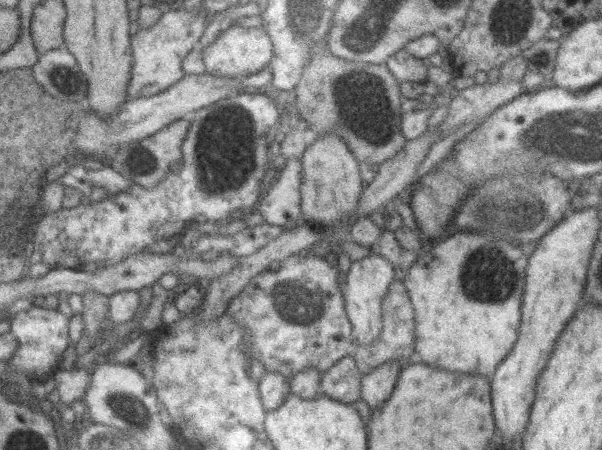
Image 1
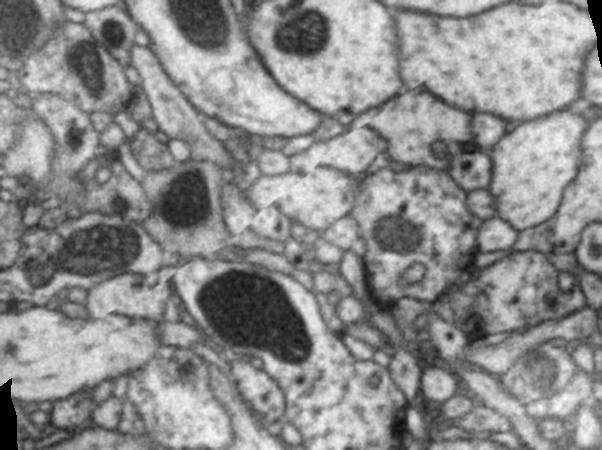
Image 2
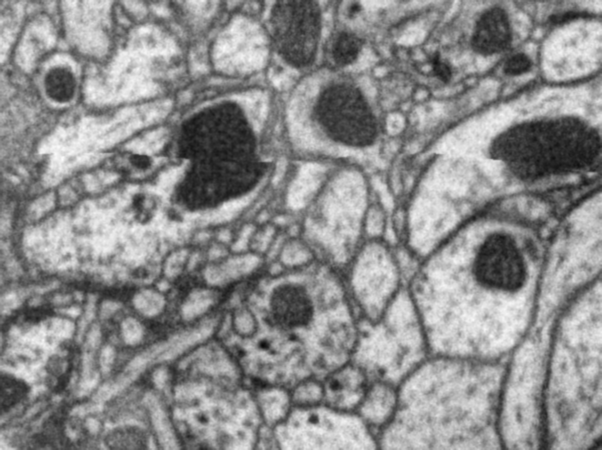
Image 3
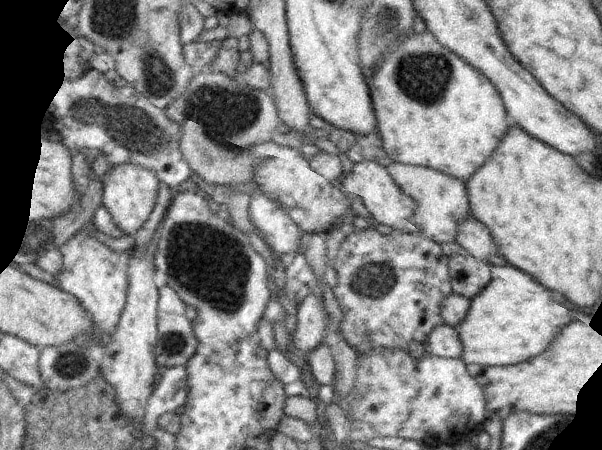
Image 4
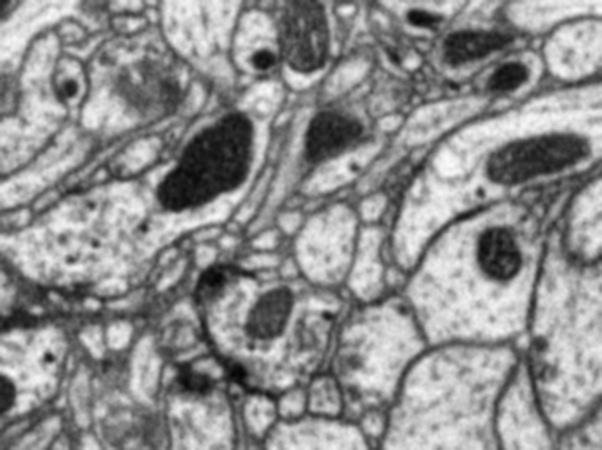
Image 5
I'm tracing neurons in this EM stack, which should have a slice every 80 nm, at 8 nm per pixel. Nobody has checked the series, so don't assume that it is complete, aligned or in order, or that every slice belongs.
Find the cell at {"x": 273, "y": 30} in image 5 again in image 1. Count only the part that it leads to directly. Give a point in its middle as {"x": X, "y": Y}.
{"x": 240, "y": 52}

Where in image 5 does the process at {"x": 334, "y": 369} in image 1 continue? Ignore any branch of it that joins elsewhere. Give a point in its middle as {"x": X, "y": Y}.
{"x": 323, "y": 396}

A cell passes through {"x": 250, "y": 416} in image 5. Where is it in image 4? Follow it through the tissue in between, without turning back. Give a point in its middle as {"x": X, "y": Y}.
{"x": 444, "y": 342}

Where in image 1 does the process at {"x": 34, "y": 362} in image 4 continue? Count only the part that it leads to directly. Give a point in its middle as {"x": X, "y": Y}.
{"x": 47, "y": 21}

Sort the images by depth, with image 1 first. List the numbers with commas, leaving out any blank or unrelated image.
1, 4, 3, 2, 5

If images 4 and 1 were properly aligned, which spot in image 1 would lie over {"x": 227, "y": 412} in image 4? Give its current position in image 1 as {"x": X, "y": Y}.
{"x": 102, "y": 241}

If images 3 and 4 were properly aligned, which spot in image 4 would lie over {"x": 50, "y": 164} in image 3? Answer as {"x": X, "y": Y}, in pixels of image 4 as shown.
{"x": 131, "y": 426}

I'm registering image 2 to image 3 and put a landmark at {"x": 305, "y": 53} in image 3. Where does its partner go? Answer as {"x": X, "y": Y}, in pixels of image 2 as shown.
{"x": 121, "y": 240}

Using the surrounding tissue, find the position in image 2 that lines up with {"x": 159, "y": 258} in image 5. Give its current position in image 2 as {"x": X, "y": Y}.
{"x": 359, "y": 357}

